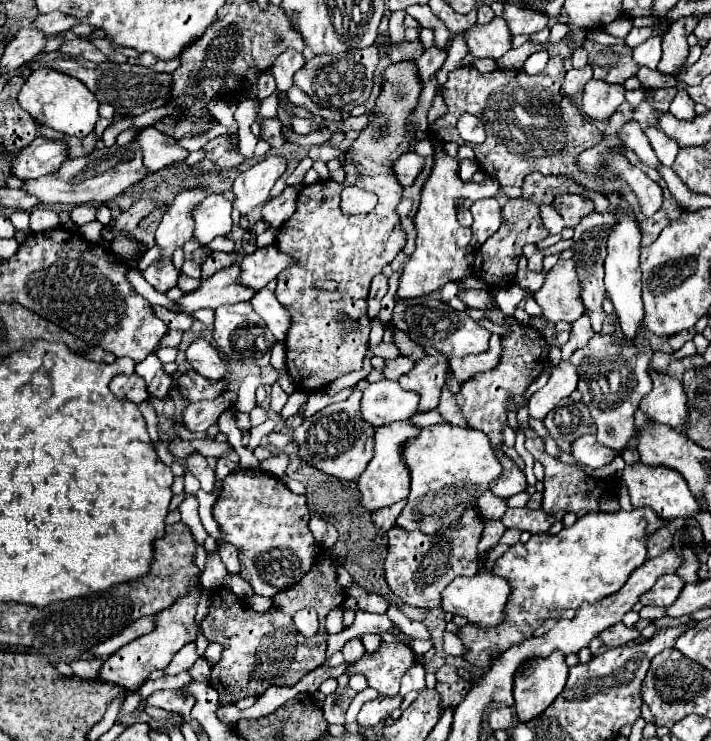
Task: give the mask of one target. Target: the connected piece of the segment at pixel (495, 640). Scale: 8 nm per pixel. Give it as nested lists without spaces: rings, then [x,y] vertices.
[[[653,510],[631,512],[591,512],[581,516],[573,526],[563,528],[557,536],[537,534],[529,542],[513,544],[501,558],[495,560],[493,574],[511,582],[511,598],[505,610],[505,622],[497,628],[479,628],[467,624],[461,628],[459,638],[469,652],[463,656],[477,668],[487,670],[493,660],[493,652],[505,652],[533,632],[549,618],[557,618],[567,608],[579,608],[583,602],[597,602],[617,592],[629,578],[629,574],[647,560],[649,536],[665,526]]]

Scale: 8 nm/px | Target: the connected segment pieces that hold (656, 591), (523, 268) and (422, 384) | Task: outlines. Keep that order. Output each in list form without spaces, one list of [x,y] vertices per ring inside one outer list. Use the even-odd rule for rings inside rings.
[[[665,574],[657,580],[657,584],[639,598],[643,606],[671,606],[675,598],[679,598],[679,590],[683,590],[685,582],[677,578],[677,574]]]
[[[523,256],[521,262],[519,262],[519,272],[517,272],[517,276],[515,276],[515,282],[517,282],[517,286],[521,286],[521,288],[525,288],[525,290],[535,292],[535,290],[539,290],[539,288],[543,286],[545,274],[543,274],[543,272],[531,272],[531,270],[527,268],[527,258]]]
[[[425,356],[415,362],[413,370],[399,378],[399,384],[407,390],[415,390],[421,396],[419,412],[429,412],[437,408],[441,388],[447,380],[449,360],[447,356]]]

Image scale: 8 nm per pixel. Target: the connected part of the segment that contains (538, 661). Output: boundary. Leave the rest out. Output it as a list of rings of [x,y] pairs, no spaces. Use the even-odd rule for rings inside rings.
[[[553,650],[547,658],[527,658],[523,666],[515,672],[513,682],[513,698],[515,698],[515,714],[519,722],[529,722],[531,718],[539,716],[565,688],[569,674],[569,666],[565,664],[565,656],[559,650]]]

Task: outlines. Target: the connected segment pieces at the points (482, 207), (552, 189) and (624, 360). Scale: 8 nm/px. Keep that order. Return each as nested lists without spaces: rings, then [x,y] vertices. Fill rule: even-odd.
[[[495,198],[489,200],[477,200],[471,206],[471,214],[473,214],[473,240],[471,240],[471,248],[479,248],[491,234],[495,234],[495,230],[499,230],[501,226],[501,206]]]
[[[533,172],[525,178],[525,184],[523,184],[523,198],[535,204],[551,204],[555,196],[565,192],[589,196],[599,212],[607,210],[607,198],[603,194],[579,186],[573,178],[567,178],[567,176],[543,176],[539,172]]]
[[[643,326],[635,338],[617,338],[597,332],[585,348],[577,348],[571,354],[571,362],[579,372],[577,390],[581,390],[583,402],[589,406],[589,412],[595,418],[597,434],[627,434],[627,440],[633,436],[633,414],[639,408],[641,398],[647,394],[647,390],[651,390],[651,356],[653,350]]]

